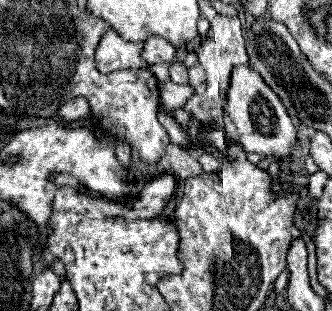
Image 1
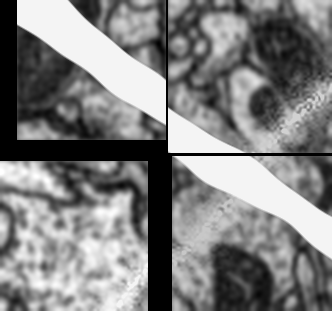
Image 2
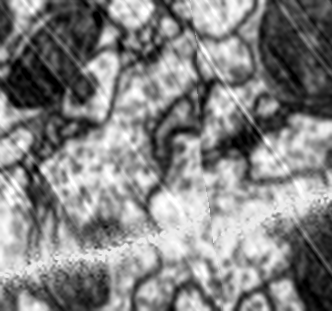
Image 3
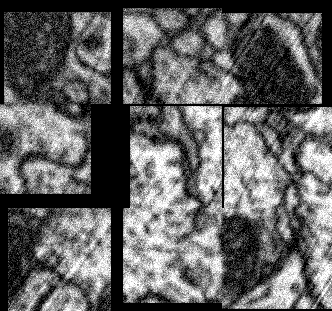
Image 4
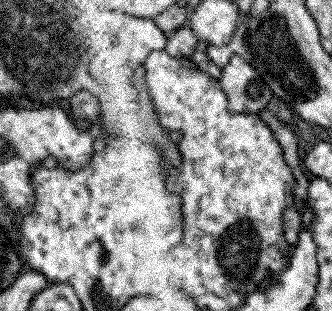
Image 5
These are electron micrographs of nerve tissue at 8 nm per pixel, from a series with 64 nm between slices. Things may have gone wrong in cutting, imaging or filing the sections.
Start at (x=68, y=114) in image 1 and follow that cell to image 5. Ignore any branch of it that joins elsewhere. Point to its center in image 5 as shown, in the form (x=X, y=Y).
(x=85, y=105)

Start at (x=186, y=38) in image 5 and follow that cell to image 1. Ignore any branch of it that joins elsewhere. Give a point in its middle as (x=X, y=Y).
(x=178, y=73)

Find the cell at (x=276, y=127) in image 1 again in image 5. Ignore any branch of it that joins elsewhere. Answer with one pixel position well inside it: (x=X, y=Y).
(x=247, y=94)

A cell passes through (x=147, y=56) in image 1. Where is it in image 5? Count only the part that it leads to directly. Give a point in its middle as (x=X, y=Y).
(x=169, y=21)

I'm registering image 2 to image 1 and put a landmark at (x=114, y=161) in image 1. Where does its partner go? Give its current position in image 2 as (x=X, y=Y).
(x=71, y=180)

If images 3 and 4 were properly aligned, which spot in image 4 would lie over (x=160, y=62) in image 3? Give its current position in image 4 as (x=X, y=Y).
(x=194, y=82)

